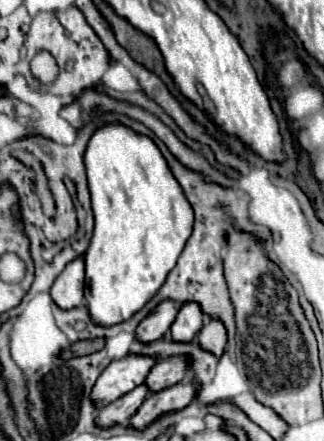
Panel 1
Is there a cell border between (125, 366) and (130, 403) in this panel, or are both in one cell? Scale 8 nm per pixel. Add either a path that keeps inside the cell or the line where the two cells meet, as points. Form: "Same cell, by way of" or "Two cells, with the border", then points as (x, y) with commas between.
Two cells, with the border (99, 409), (112, 401), (116, 401), (122, 395), (132, 391), (134, 387), (138, 387), (138, 385), (145, 382)

